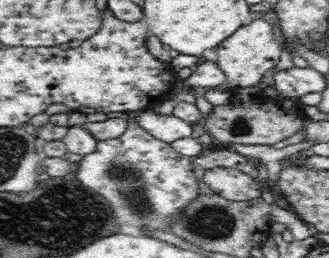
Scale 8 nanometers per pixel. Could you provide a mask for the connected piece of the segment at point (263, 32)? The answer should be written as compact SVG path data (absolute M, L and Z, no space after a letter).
M255 18L254 21L239 27L229 38L226 38L220 45L217 45L217 66L225 73L227 84L232 88L236 87L254 87L258 85L264 75L273 67L276 67L280 59L282 48L276 37L272 25L265 20Z

